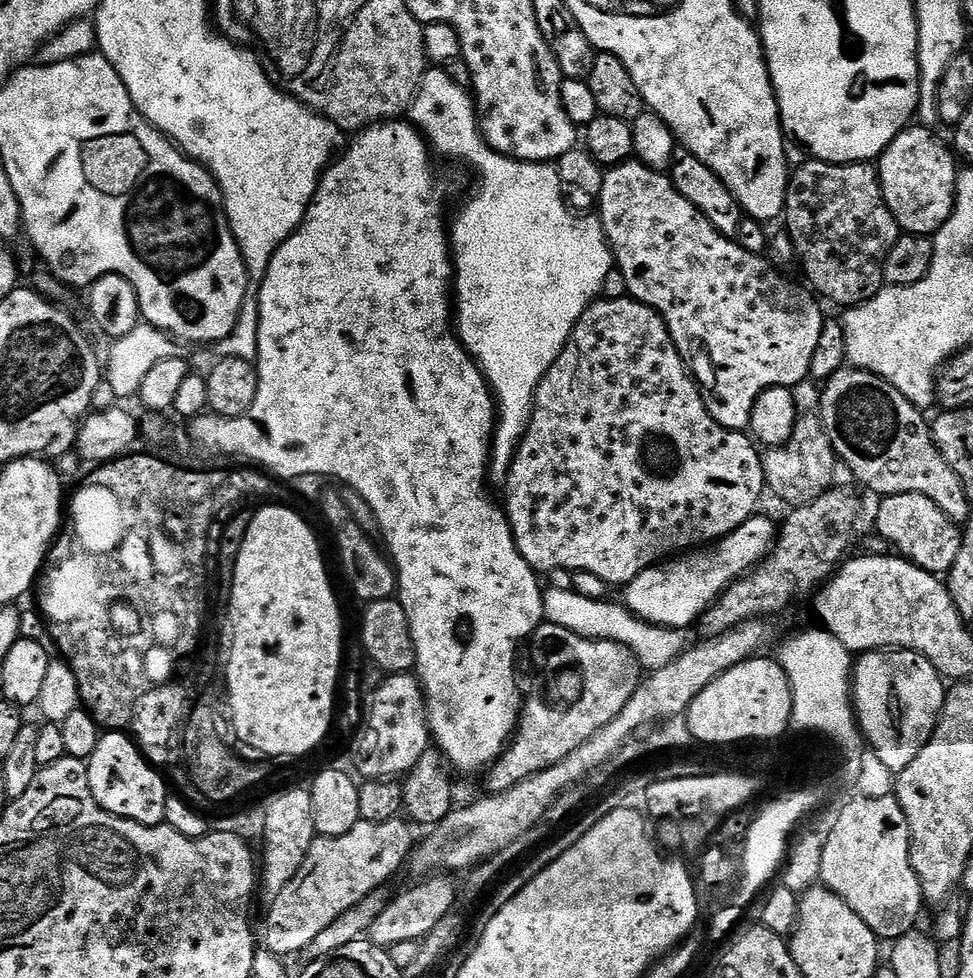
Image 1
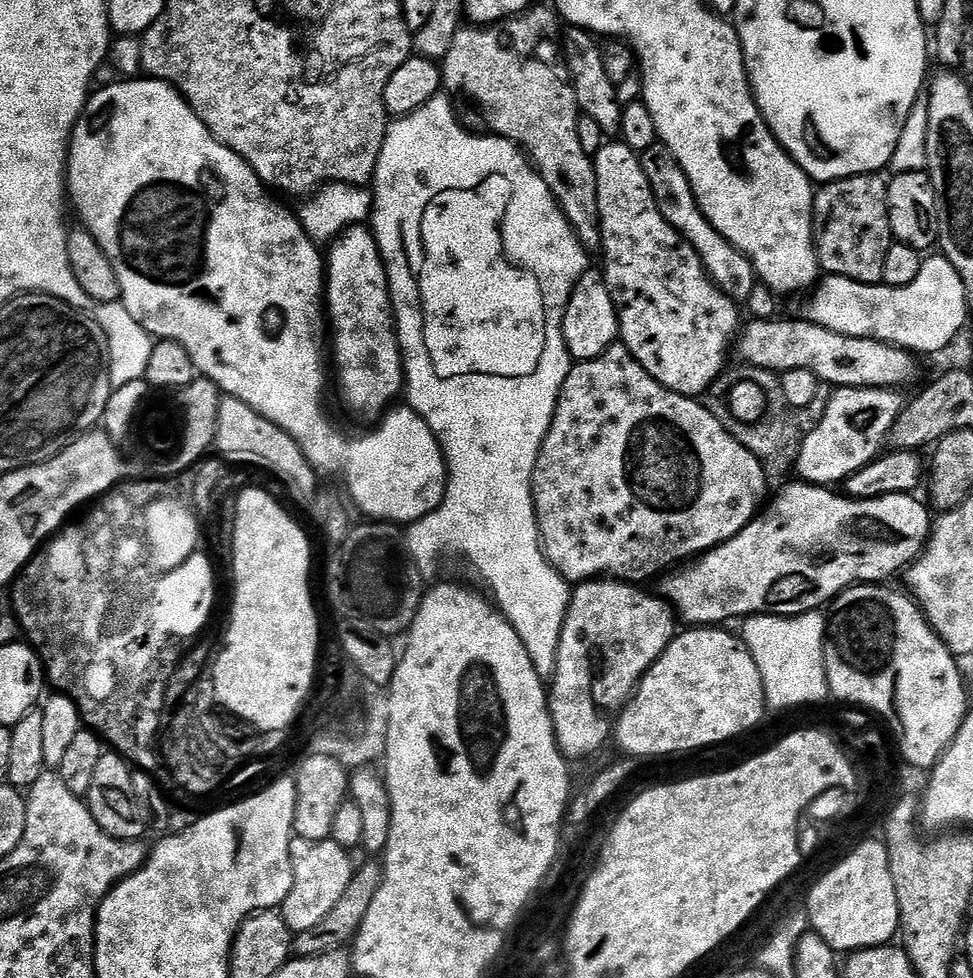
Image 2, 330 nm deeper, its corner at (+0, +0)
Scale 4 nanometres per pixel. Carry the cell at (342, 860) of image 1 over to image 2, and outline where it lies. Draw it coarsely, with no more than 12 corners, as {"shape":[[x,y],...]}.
{"shape":[[331,838],[290,842],[282,915],[314,930],[352,881],[349,849]]}

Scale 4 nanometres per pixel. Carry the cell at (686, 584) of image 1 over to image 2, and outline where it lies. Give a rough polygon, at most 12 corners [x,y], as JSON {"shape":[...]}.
{"shape":[[786,485],[659,595],[685,625],[800,616],[891,581],[934,516]]}

